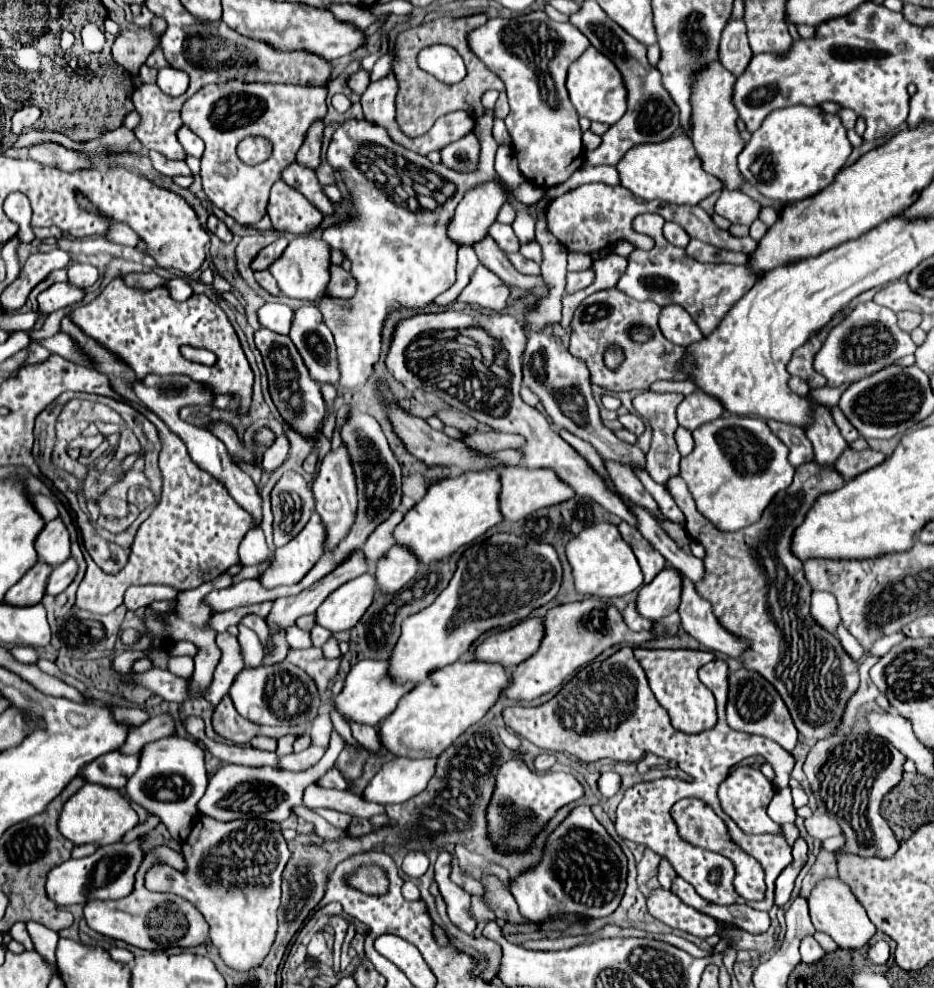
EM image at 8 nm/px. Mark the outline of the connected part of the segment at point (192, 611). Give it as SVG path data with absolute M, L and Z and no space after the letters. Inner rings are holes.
M222 574L222 576L218 576L216 580L206 582L206 584L202 584L200 588L196 588L196 590L190 590L190 592L180 594L180 596L178 596L178 606L176 606L176 612L174 612L174 614L172 614L172 612L162 612L162 614L160 614L160 612L152 612L152 610L148 608L146 618L144 618L146 626L150 628L150 632L152 632L154 636L168 632L174 640L188 640L188 642L192 642L192 644L198 648L198 654L194 656L196 670L194 670L194 674L192 674L192 694L194 694L194 696L200 696L200 692L204 692L204 690L208 688L208 684L210 684L210 680L212 680L212 672L214 672L214 668L216 668L216 664L218 664L218 660L220 660L220 648L216 646L216 632L210 628L210 618L212 618L214 612L212 612L212 608L204 602L204 598L206 598L212 590L220 590L220 588L228 588L228 586L232 586L232 576L230 576L230 574ZM156 616L162 616L164 622L156 620Z

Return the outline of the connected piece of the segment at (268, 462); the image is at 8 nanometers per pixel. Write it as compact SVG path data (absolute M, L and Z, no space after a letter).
M285 436L278 437L272 446L264 452L264 460L262 460L264 470L266 468L272 468L272 470L280 468L284 464L284 460L286 460L289 448L290 445L287 438Z

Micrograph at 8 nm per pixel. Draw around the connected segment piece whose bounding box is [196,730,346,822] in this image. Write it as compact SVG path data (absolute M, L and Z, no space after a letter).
M334 730L330 738L330 748L322 756L322 760L304 772L290 772L290 770L276 770L270 766L264 768L248 768L248 766L236 766L236 764L224 764L208 782L206 794L198 802L198 812L202 816L210 816L216 820L238 820L238 818L262 818L272 822L282 822L288 818L294 806L302 804L302 794L306 784L314 784L328 768L334 766L340 750L344 748L344 738Z

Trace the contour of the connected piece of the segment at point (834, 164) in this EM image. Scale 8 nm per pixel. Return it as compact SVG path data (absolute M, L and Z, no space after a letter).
M788 106L774 110L752 134L752 140L738 156L738 168L766 198L790 204L824 190L840 172L850 152L846 128L836 114L824 114L816 106Z

